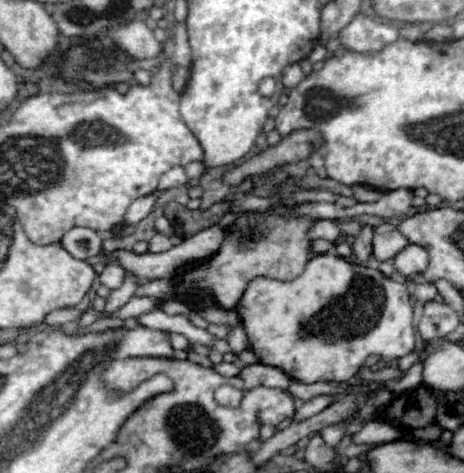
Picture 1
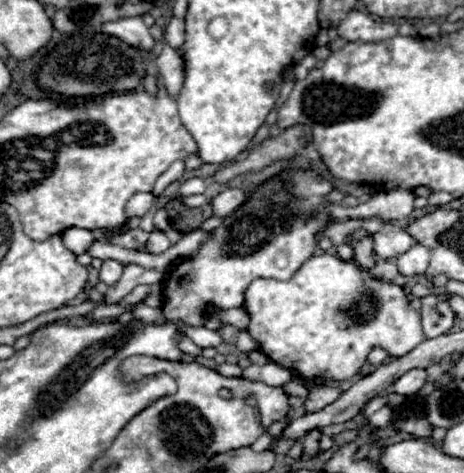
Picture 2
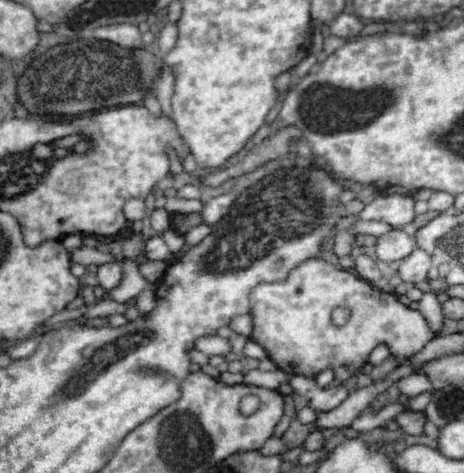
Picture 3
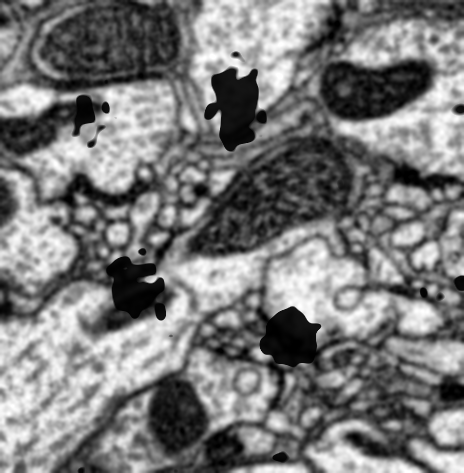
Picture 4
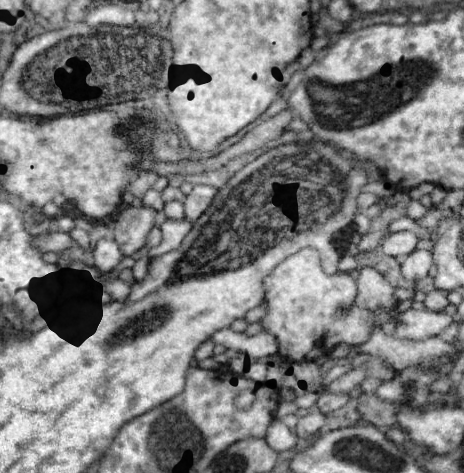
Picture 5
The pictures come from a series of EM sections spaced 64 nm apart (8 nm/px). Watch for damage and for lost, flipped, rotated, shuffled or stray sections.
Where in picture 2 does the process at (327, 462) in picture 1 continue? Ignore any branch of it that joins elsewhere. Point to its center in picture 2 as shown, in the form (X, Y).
(312, 442)

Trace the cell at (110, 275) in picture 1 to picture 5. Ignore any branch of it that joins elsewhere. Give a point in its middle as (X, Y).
(108, 255)

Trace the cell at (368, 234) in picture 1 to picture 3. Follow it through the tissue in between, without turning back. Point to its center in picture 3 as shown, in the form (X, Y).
(368, 269)

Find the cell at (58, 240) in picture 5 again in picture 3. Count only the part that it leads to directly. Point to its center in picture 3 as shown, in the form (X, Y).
(86, 256)

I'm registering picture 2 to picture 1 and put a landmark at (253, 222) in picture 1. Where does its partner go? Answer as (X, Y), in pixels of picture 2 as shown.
(253, 222)

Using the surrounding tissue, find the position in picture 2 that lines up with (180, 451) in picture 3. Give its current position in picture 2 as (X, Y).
(177, 443)

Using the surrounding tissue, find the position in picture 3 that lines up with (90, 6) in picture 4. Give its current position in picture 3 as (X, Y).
(63, 44)

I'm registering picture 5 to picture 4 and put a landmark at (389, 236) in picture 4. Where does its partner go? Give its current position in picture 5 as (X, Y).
(379, 246)

